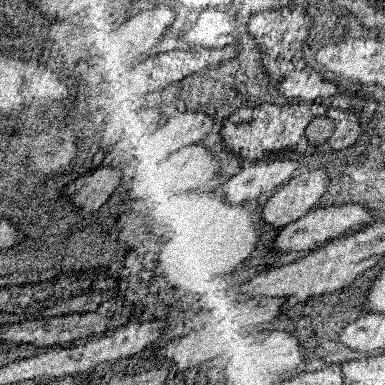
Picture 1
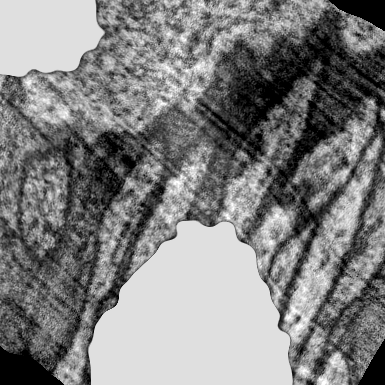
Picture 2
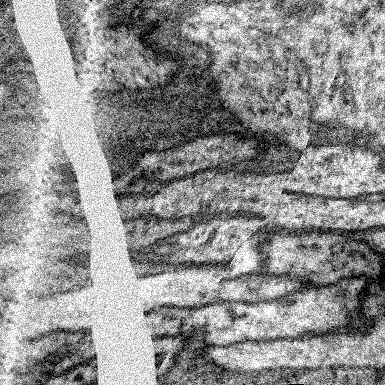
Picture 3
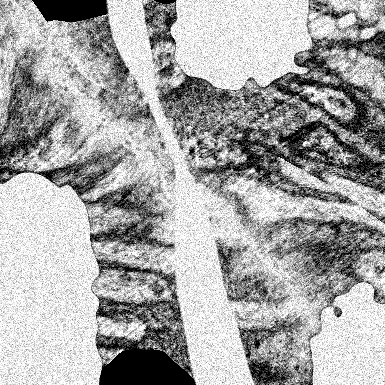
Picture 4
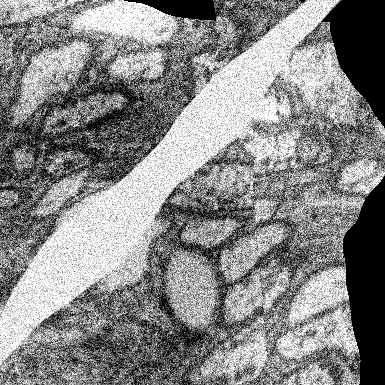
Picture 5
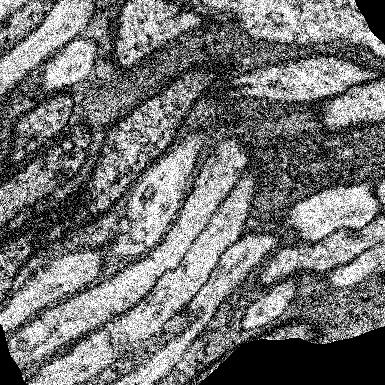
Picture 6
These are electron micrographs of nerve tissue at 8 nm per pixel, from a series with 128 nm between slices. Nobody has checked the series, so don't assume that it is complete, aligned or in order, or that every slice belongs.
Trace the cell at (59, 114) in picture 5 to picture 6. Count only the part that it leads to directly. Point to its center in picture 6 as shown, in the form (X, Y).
(35, 128)

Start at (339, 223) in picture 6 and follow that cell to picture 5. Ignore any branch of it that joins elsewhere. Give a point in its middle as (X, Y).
(326, 290)

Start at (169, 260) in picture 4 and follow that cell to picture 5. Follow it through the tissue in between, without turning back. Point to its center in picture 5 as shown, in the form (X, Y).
(253, 294)

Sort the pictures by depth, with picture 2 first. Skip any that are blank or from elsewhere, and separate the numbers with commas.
2, 3, 6, 4, 5, 1

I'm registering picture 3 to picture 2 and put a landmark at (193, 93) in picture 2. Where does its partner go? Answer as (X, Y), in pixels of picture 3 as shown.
(265, 155)

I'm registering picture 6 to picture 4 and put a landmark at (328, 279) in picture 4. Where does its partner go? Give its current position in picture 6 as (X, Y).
(124, 316)

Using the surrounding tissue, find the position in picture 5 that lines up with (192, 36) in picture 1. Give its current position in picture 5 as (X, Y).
(153, 63)

